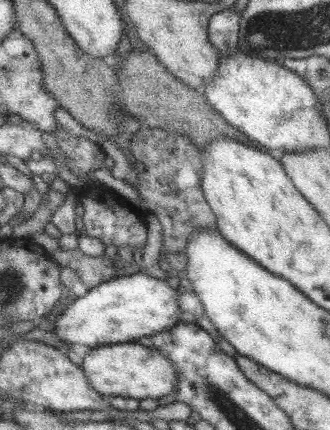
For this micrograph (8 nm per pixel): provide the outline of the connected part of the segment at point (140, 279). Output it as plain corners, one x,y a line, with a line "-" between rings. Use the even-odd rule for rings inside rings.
143,271
129,276
121,274
91,287
83,296
67,305
67,308
55,319
55,334
59,336
59,341
69,347
83,345
89,349
109,344
145,342
147,337
169,331
174,324
181,321
177,290
169,287
164,280
153,278

